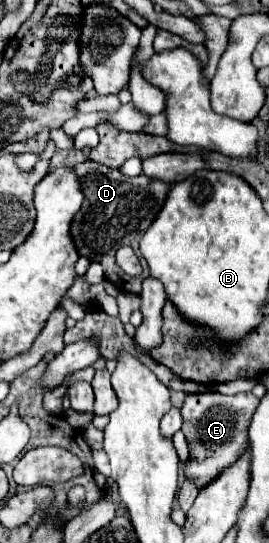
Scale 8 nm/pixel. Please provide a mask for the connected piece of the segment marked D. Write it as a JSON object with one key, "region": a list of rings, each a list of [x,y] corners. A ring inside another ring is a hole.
{"region":[[[92,159],[78,163],[72,169],[74,169],[74,173],[78,173],[78,177],[82,181],[82,193],[84,193],[82,209],[74,215],[74,221],[70,225],[70,235],[72,235],[74,247],[78,249],[78,253],[82,257],[88,257],[90,261],[104,261],[104,257],[106,257],[106,267],[104,267],[106,277],[114,285],[122,285],[122,287],[118,287],[120,291],[140,293],[138,285],[150,273],[148,273],[148,264],[140,253],[138,241],[142,239],[142,235],[150,227],[150,223],[156,219],[170,185],[150,179],[146,175],[128,179],[118,169],[110,169],[106,165],[94,163]],[[114,245],[116,245],[116,251],[122,245],[130,245],[134,249],[141,265],[144,265],[144,273],[140,277],[130,277],[120,271],[120,267],[114,263],[114,253],[116,253]]]}

